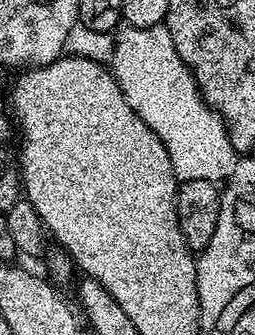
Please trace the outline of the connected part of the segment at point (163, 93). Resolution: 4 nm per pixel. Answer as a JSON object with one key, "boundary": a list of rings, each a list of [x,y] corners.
{"boundary":[[[162,23],[151,28],[120,26],[114,34],[111,71],[132,110],[159,136],[171,157],[177,179],[207,179],[224,182],[236,167],[239,154],[231,147],[231,139],[223,119],[206,105],[194,81],[194,75],[179,59],[170,31]]]}

